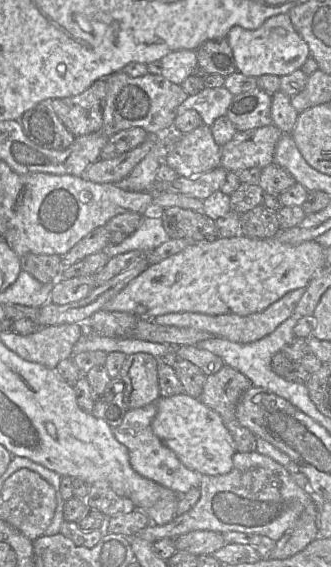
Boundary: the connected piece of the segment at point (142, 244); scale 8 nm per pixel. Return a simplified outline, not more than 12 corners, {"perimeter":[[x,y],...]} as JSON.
{"perimeter":[[158,214],[143,216],[120,244],[103,251],[110,257],[150,252],[170,239]]}

